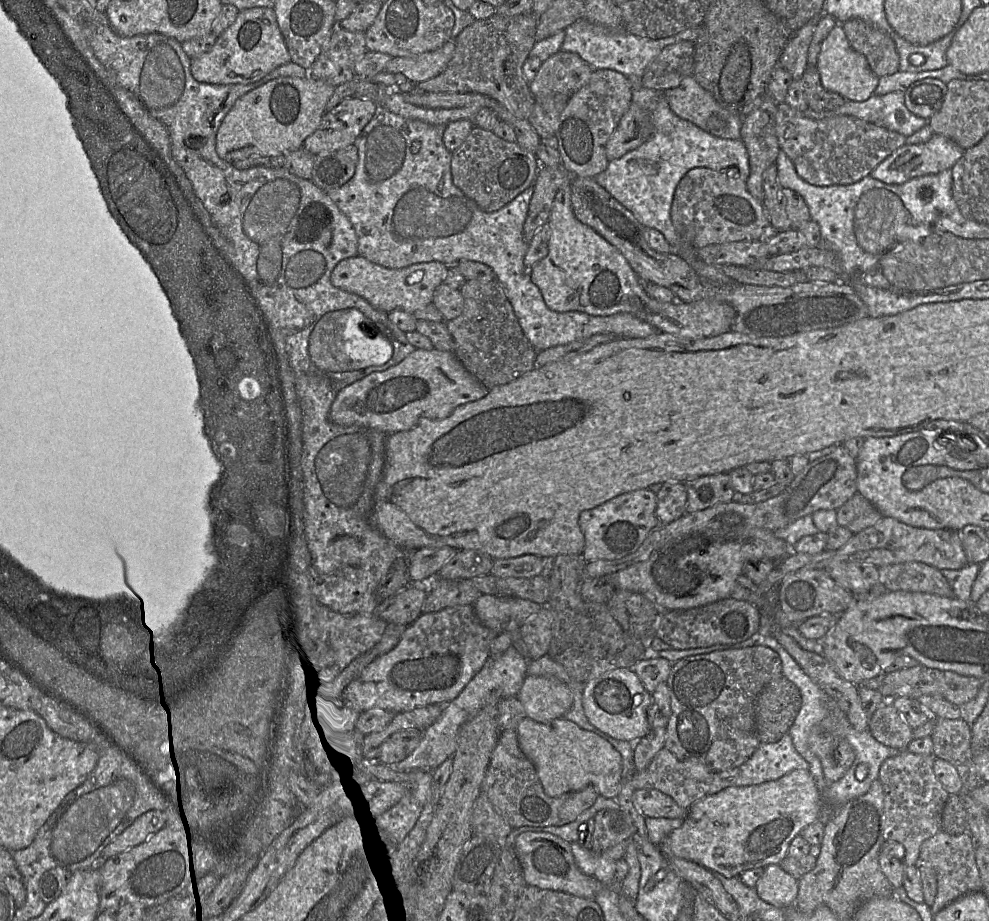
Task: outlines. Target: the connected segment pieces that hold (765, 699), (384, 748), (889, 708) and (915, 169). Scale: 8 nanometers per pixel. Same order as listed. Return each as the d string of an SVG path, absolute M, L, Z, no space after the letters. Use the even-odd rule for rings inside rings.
M783 674L767 684L755 709L756 732L761 743L777 742L792 725L801 707L798 687Z
M405 729L391 734L380 746L378 760L384 764L398 763L419 744L424 730Z
M889 701L871 714L868 730L878 742L897 750L906 749L914 739L913 730Z
M934 134L925 143L901 146L874 168L870 175L886 184L903 184L915 177L938 174L951 169L964 155L964 152L965 150L953 140L941 134Z

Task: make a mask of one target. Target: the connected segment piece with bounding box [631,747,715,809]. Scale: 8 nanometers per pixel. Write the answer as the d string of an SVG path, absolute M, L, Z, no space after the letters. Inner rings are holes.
M663 747L646 769L641 771L635 770L631 783L635 790L659 790L670 796L680 807L689 809L696 801L708 795L714 774L715 772L700 760L680 760L667 748Z

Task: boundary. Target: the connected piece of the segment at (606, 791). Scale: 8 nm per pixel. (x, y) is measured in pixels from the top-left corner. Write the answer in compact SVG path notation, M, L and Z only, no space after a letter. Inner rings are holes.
M525 717L519 722L516 732L519 747L534 764L547 795L557 797L591 786L599 796L617 796L623 780L623 760L606 739L565 718L542 723Z

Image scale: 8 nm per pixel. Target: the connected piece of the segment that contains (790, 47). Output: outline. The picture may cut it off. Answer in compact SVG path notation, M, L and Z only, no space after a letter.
M815 21L794 32L781 53L779 66L786 69L793 79L801 79L808 66L808 49L814 29Z

